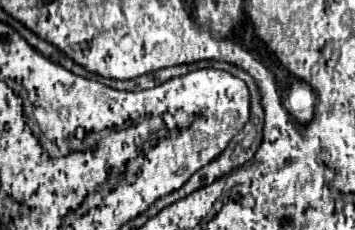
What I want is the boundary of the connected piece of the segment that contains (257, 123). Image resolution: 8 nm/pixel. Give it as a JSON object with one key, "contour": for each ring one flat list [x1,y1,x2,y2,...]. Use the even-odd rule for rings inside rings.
{"contour":[[227,64,223,66,223,70,243,78,251,90,251,120,247,122,247,126,231,140,231,146,227,146,227,150,211,164,207,164,203,170,197,172,197,184,195,188,203,188,207,184,213,184,215,180,219,180,221,176,233,172,235,168,243,166,245,162,249,162,255,152,259,150,261,142,263,142,263,124,265,124,265,112,263,112,263,106,261,106,261,92,259,92,259,86,255,84,253,76,247,74,245,70,233,66,233,64]]}

